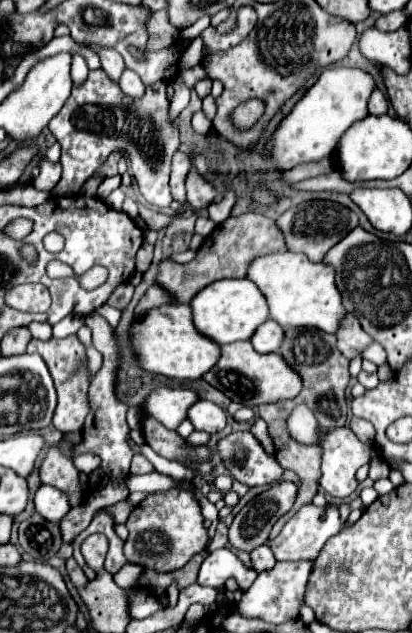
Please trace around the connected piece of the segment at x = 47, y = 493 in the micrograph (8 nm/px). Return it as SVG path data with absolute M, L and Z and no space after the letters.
M40 485L34 495L34 509L48 521L60 521L70 511L70 503L64 491L52 485Z

